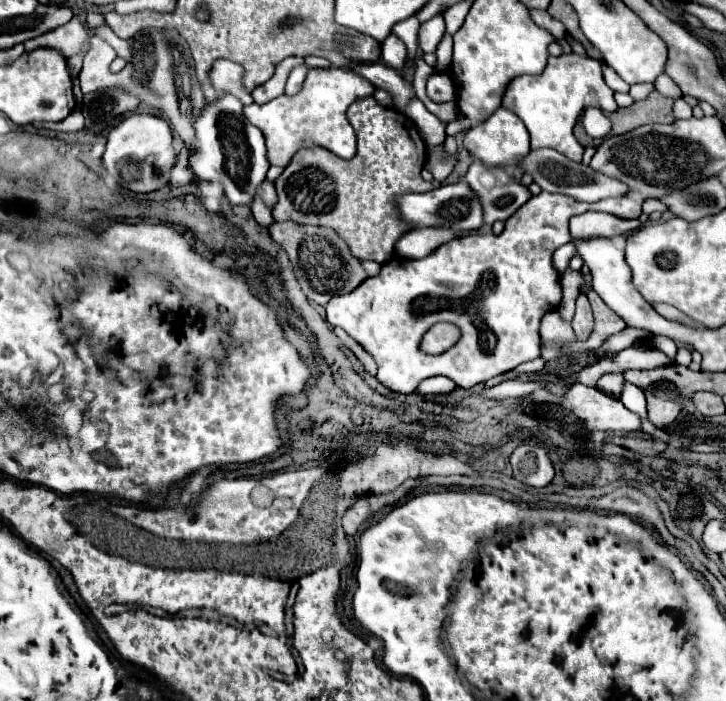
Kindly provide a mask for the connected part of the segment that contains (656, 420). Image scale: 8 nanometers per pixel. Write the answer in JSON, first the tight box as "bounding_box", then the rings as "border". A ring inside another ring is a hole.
{"bounding_box":[647,395,681,427],"border":[[[647,395],[647,413],[653,425],[657,427],[665,427],[671,421],[675,421],[675,417],[681,413],[681,405],[677,405],[675,401],[663,401],[657,399],[653,395]]]}

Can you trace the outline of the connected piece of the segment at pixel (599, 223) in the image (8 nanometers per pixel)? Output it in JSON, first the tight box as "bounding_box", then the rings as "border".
{"bounding_box":[571,213,639,237],"border":[[[583,213],[571,221],[571,237],[617,237],[639,229],[639,219],[619,219],[609,213]]]}

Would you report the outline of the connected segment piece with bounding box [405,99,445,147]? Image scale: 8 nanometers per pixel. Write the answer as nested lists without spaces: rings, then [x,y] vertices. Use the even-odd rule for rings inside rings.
[[[413,99],[409,103],[405,115],[415,121],[415,125],[421,133],[421,139],[425,141],[427,147],[437,147],[445,141],[445,133],[441,131],[441,121],[435,115],[431,115],[419,99]]]

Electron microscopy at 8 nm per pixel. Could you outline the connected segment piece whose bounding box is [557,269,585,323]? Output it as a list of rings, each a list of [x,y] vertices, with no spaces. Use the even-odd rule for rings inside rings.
[[[565,269],[561,273],[561,289],[563,289],[563,299],[561,299],[561,305],[559,305],[559,315],[563,321],[571,321],[573,319],[573,305],[575,305],[575,299],[577,295],[581,293],[581,287],[583,287],[583,277],[579,271],[573,271],[573,269]]]

